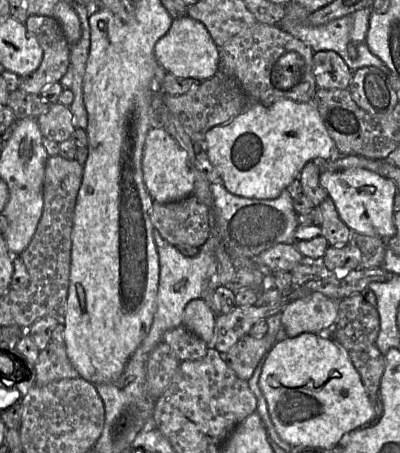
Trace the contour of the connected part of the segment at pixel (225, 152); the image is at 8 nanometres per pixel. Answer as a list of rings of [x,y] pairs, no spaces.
[[[278,99],[271,103],[257,101],[228,123],[211,128],[204,141],[197,144],[207,154],[225,189],[233,195],[249,199],[276,199],[299,178],[301,170],[308,162],[316,158],[336,160],[342,156],[313,102],[289,99]]]

